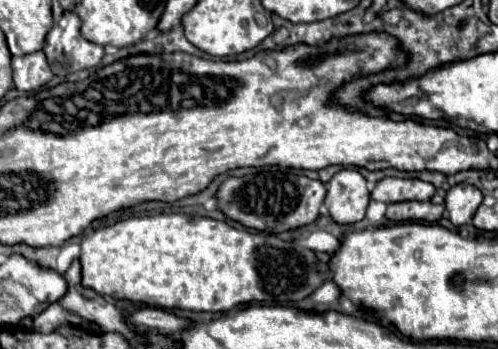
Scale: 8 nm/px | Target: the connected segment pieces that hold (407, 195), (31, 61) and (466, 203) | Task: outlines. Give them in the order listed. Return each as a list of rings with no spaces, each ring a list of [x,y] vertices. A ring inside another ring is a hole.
[[[384,177],[372,191],[372,199],[382,203],[430,201],[432,195],[434,187],[430,183],[420,179],[398,179],[398,177]]]
[[[42,51],[12,57],[12,69],[14,69],[14,85],[18,91],[36,91],[38,87],[46,85],[52,79],[50,65]]]
[[[468,183],[454,185],[446,195],[446,211],[454,225],[470,223],[480,205],[482,205],[482,193]]]

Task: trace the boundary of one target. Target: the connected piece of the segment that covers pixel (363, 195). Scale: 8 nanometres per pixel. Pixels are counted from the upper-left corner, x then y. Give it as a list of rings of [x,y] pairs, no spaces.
[[[342,169],[328,181],[326,207],[336,223],[362,221],[368,201],[366,179],[356,169]]]

